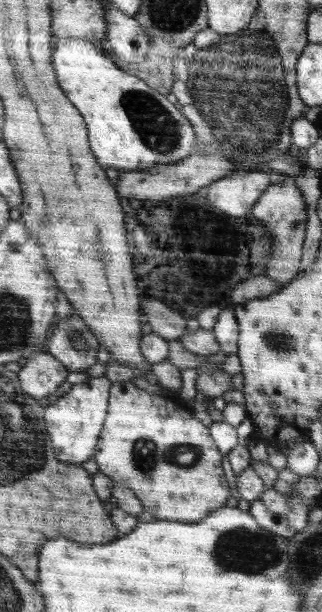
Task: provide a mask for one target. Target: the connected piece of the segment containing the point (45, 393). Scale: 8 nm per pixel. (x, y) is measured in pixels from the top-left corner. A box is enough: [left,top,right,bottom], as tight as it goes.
[19,351,67,398]

